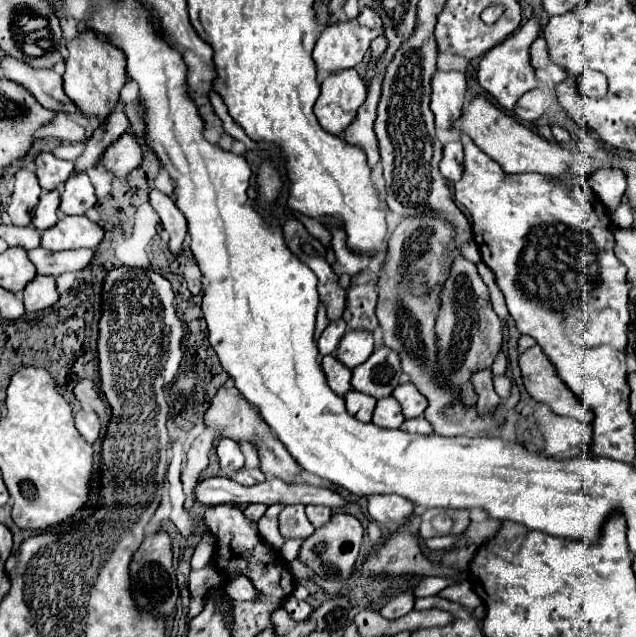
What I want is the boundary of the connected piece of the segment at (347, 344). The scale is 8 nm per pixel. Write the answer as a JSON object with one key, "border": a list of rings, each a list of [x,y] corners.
{"border":[[[347,331],[337,347],[337,357],[343,365],[357,367],[373,351],[373,335],[369,331]]]}

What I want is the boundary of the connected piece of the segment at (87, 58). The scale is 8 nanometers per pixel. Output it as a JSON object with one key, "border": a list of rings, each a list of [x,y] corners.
{"border":[[[81,31],[71,43],[67,43],[67,51],[67,71],[63,75],[65,95],[83,115],[93,115],[103,123],[119,103],[119,91],[125,85],[125,55],[105,39],[91,35],[91,31]]]}

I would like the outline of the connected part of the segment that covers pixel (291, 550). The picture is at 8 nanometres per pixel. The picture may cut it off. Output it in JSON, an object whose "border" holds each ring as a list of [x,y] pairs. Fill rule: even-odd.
{"border":[[[297,538],[285,541],[280,551],[286,562],[296,559],[299,553],[299,547],[301,547],[301,541],[304,541],[304,539]]]}

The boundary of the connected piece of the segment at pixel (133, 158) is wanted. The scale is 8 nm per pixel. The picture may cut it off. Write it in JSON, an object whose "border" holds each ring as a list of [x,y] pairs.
{"border":[[[123,135],[111,147],[105,149],[99,165],[117,177],[125,177],[141,163],[141,147],[133,135]]]}

